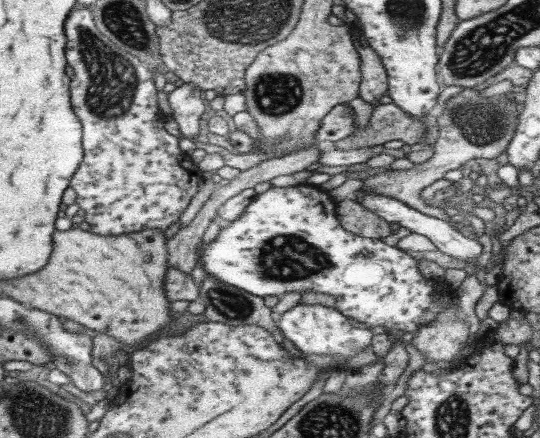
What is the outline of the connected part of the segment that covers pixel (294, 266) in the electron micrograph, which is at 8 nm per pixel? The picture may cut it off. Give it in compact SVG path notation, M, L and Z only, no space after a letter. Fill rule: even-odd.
M298 184L288 187L274 187L256 194L247 209L228 223L223 222L220 232L211 243L199 243L201 267L213 280L223 285L242 289L259 298L282 297L284 293L298 291L302 294L313 290L328 293L337 299L333 309L337 309L348 320L359 320L368 324L368 329L383 325L387 333L401 334L411 338L419 328L431 324L439 313L457 303L455 291L453 301L439 306L434 300L450 288L443 282L435 282L422 277L418 269L416 255L386 245L377 238L365 238L351 233L339 223L336 216L337 201L331 194L314 185Z

